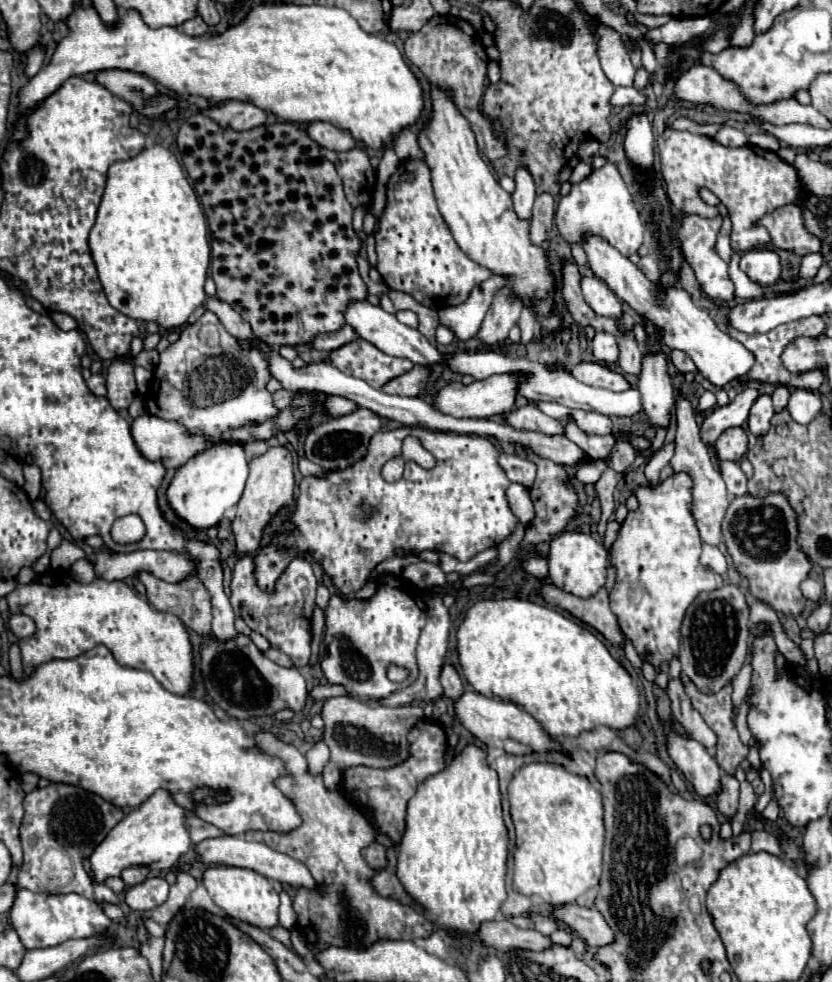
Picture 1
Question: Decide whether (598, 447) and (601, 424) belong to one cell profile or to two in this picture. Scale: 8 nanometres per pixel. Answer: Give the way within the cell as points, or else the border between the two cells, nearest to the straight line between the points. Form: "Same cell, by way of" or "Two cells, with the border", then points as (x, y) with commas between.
Two cells, with the border (572, 417), (574, 418), (575, 424), (577, 424), (577, 426), (583, 432), (585, 432), (585, 434), (592, 435), (594, 437), (612, 434)

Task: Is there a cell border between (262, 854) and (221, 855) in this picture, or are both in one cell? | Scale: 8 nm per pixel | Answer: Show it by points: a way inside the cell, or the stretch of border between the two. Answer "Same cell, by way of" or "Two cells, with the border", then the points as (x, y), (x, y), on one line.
Same cell, by way of (222, 852)

